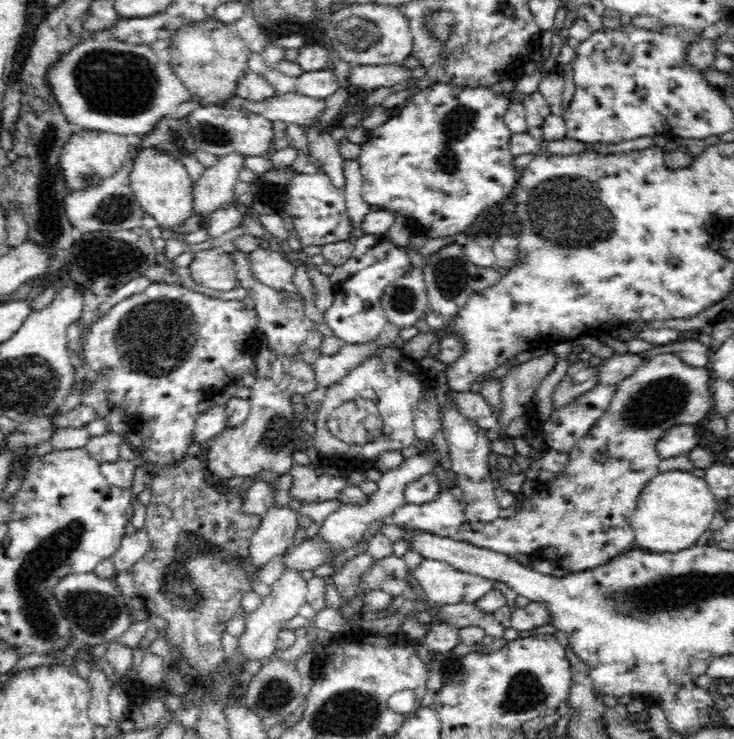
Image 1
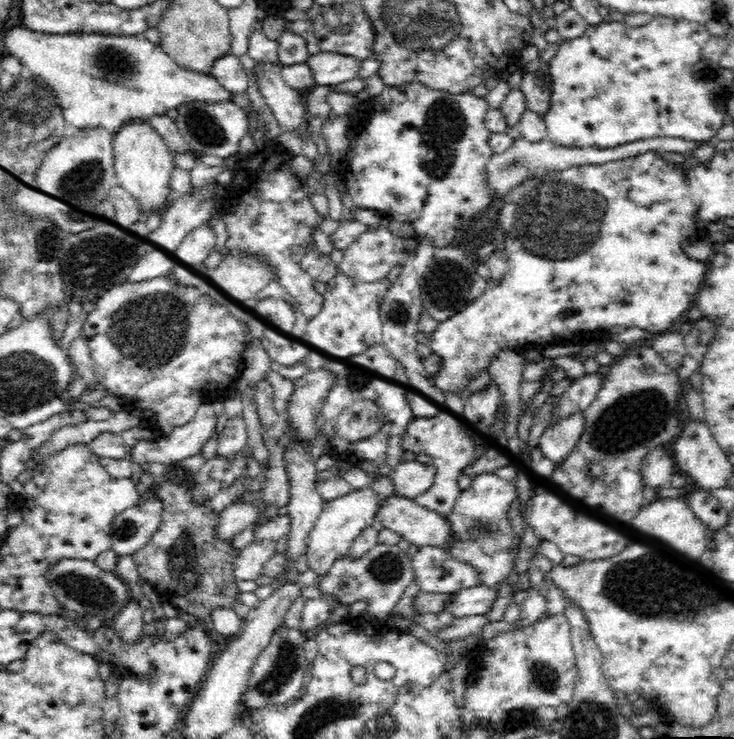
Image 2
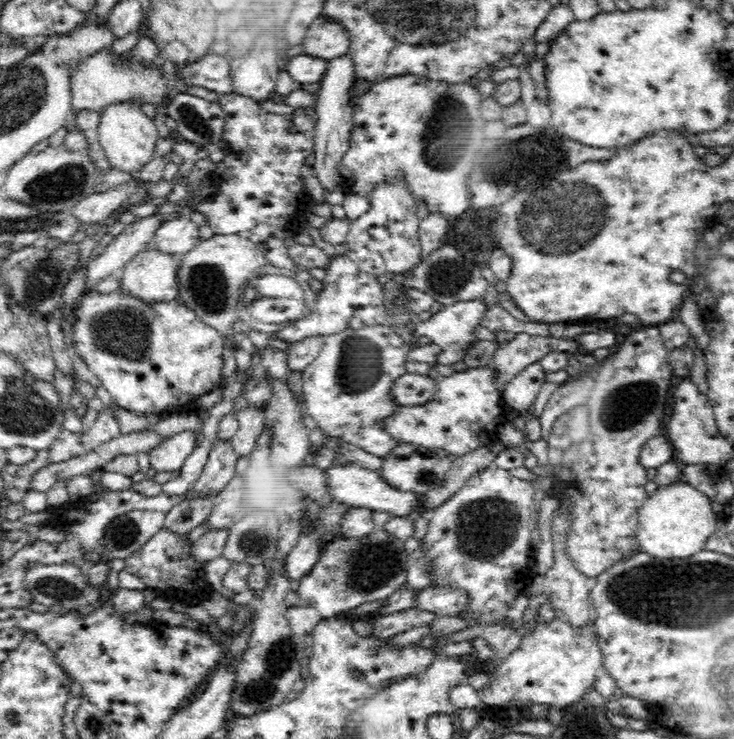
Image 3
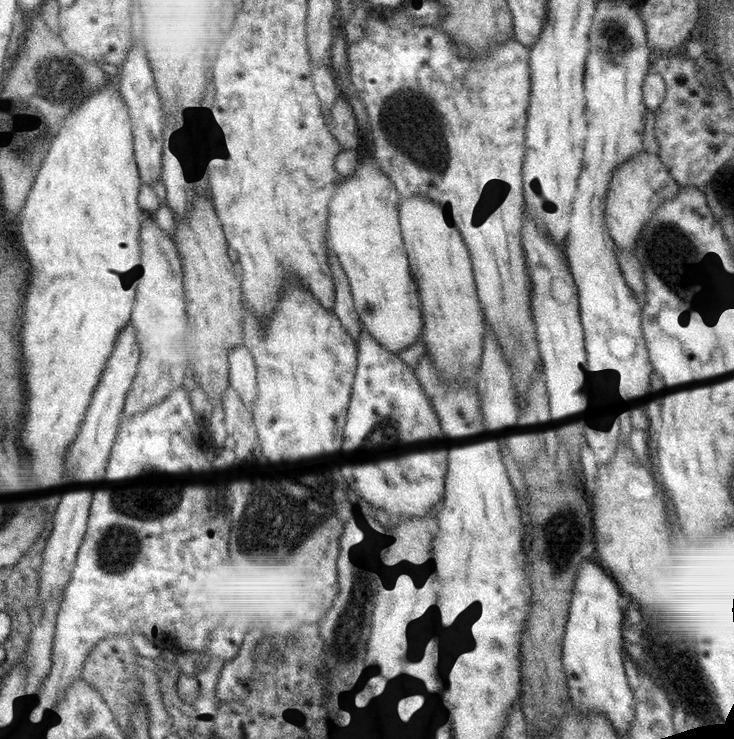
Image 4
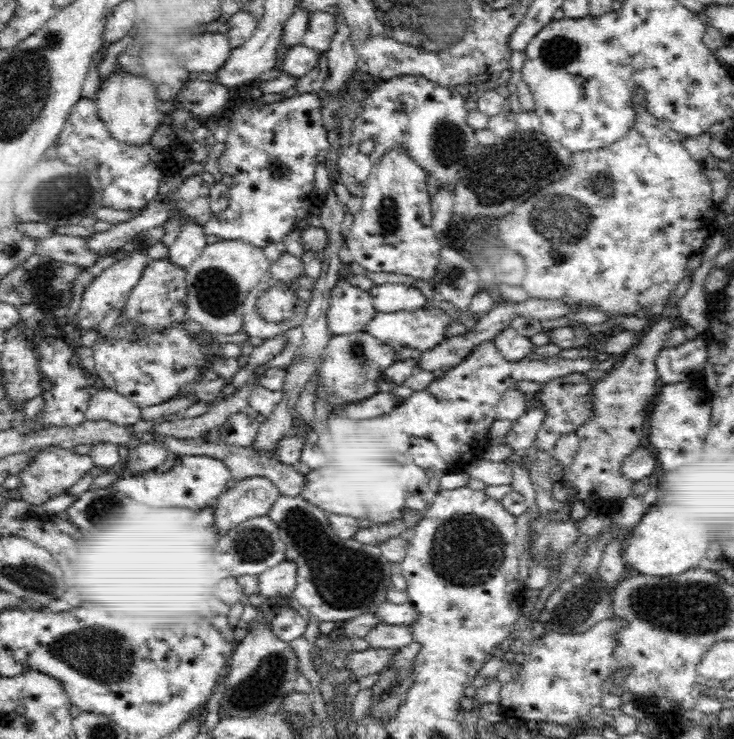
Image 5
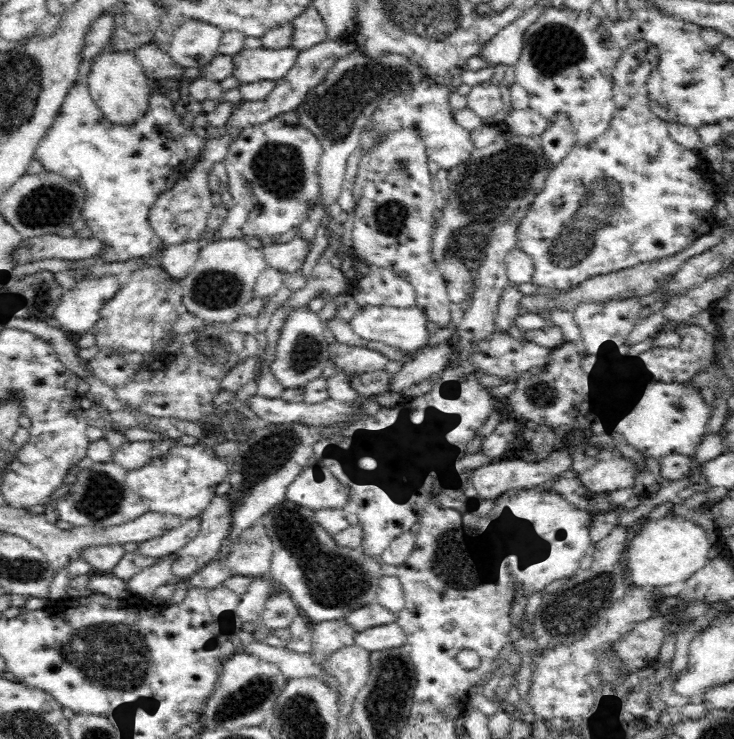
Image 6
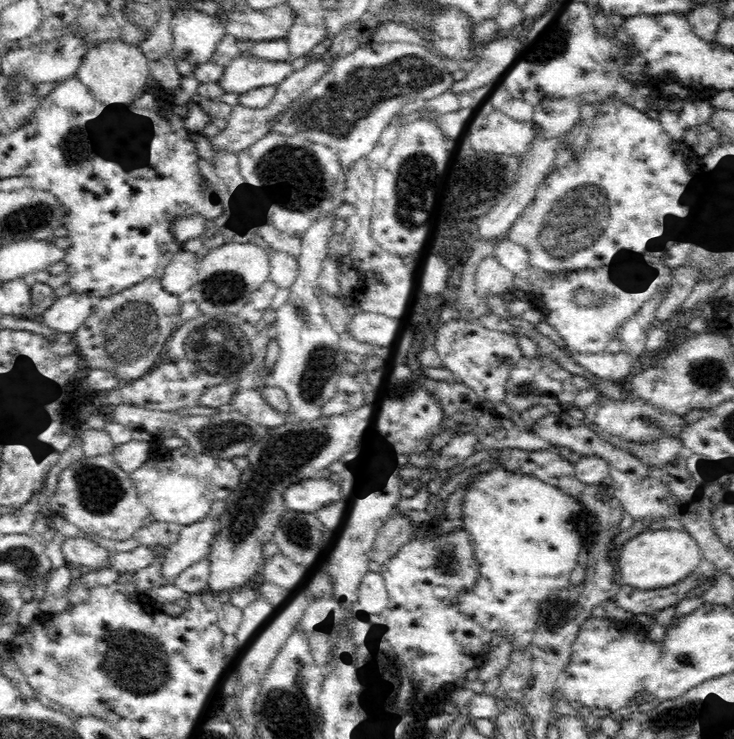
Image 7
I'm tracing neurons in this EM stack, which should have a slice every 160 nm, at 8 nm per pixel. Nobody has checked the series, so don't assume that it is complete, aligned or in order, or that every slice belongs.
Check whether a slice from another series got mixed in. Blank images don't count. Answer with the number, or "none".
4

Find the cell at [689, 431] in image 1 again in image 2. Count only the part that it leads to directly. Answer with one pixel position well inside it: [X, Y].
[656, 469]

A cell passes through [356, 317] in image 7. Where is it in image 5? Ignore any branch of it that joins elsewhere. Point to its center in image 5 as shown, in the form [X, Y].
[423, 329]

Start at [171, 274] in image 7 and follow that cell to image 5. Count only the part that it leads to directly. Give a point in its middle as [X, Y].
[191, 244]

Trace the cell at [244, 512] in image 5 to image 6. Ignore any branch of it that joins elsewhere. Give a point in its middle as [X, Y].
[214, 523]

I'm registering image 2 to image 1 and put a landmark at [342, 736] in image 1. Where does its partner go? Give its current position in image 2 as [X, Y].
[348, 724]

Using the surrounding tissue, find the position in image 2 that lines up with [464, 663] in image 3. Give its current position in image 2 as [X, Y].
[467, 668]

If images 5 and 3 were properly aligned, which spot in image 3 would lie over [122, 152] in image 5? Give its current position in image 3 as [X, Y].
[108, 155]

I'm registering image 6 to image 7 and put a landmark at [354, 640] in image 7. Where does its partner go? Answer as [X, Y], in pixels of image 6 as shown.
[367, 646]

